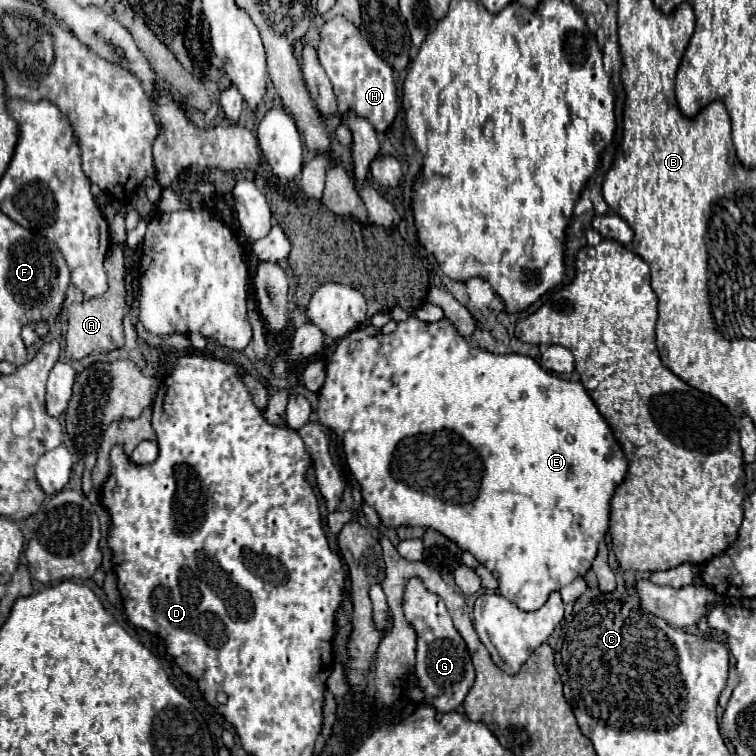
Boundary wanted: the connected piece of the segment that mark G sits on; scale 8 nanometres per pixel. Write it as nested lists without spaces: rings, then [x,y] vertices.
[[[416,577],[408,581],[404,591],[404,615],[418,635],[414,673],[420,687],[424,689],[422,703],[434,703],[436,697],[446,693],[446,711],[454,711],[464,701],[474,683],[474,667],[464,639],[454,629],[444,601],[438,595],[426,591],[422,581]]]

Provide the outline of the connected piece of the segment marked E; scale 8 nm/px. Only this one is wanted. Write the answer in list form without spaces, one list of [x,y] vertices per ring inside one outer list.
[[[408,319],[398,323],[396,331],[390,335],[372,337],[366,335],[364,329],[356,329],[342,337],[326,365],[326,381],[318,399],[320,423],[330,427],[342,439],[346,463],[362,487],[362,497],[370,507],[374,507],[386,527],[420,525],[440,531],[460,549],[470,551],[480,565],[492,571],[492,575],[498,579],[498,593],[518,605],[522,611],[540,609],[552,591],[560,591],[576,577],[584,577],[588,573],[596,557],[598,543],[608,531],[610,499],[616,487],[624,481],[628,465],[624,465],[624,451],[616,443],[612,429],[600,415],[582,383],[560,379],[526,355],[494,355],[480,347],[470,347],[452,327],[452,323],[448,323],[448,319],[440,319],[436,323]]]

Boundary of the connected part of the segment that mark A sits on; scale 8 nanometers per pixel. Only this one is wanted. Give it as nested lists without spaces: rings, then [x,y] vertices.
[[[112,247],[106,255],[104,269],[108,273],[108,289],[104,295],[72,303],[70,307],[70,321],[68,321],[68,333],[66,333],[66,355],[68,359],[82,359],[94,351],[106,353],[112,349],[120,349],[124,345],[124,333],[122,333],[122,317],[126,300],[126,265],[124,265],[124,251],[122,247]]]

